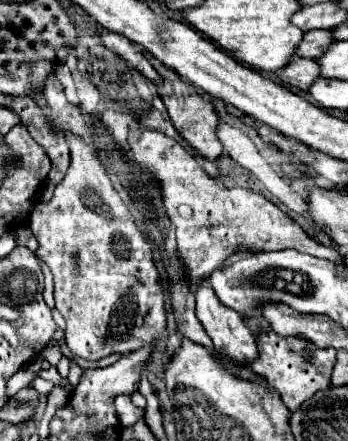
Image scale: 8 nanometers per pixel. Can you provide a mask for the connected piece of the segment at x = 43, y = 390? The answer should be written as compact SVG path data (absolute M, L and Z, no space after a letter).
M36 377L31 382L30 386L33 387L38 393L39 406L35 417L38 417L39 419L44 413L45 406L47 404L47 397L51 393L54 385L49 381L43 380L40 377Z

